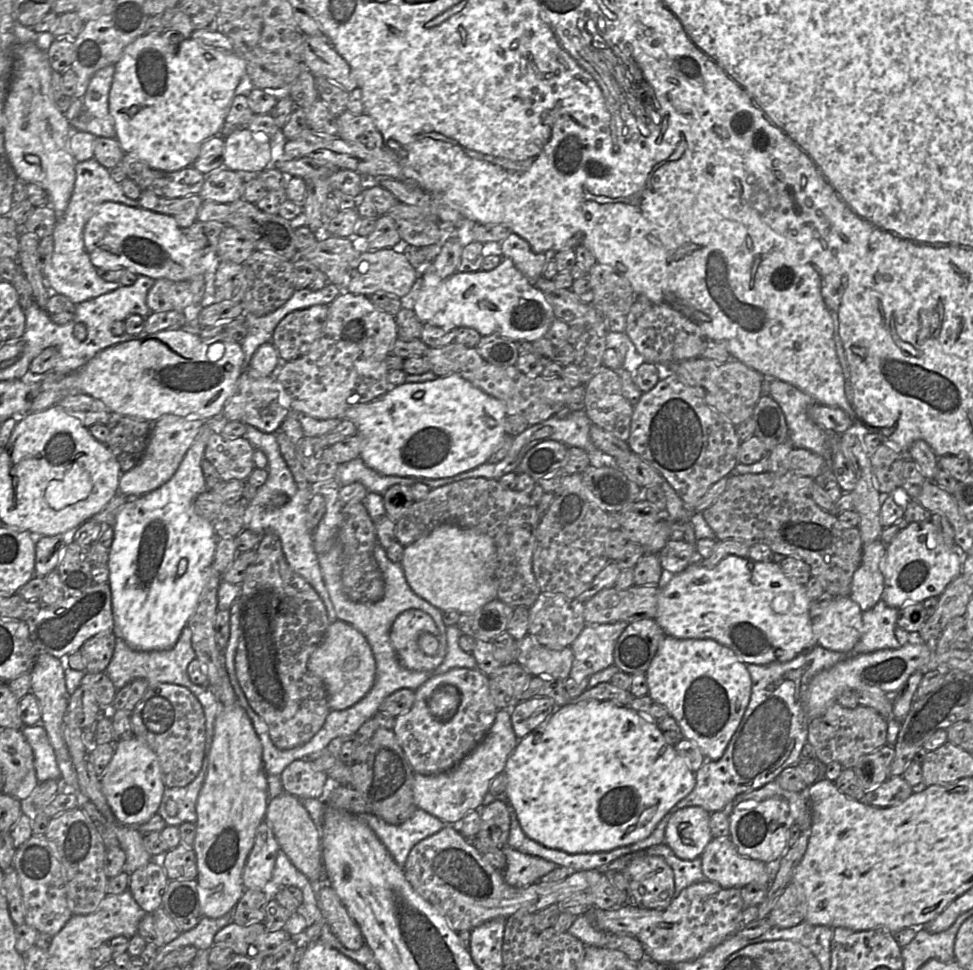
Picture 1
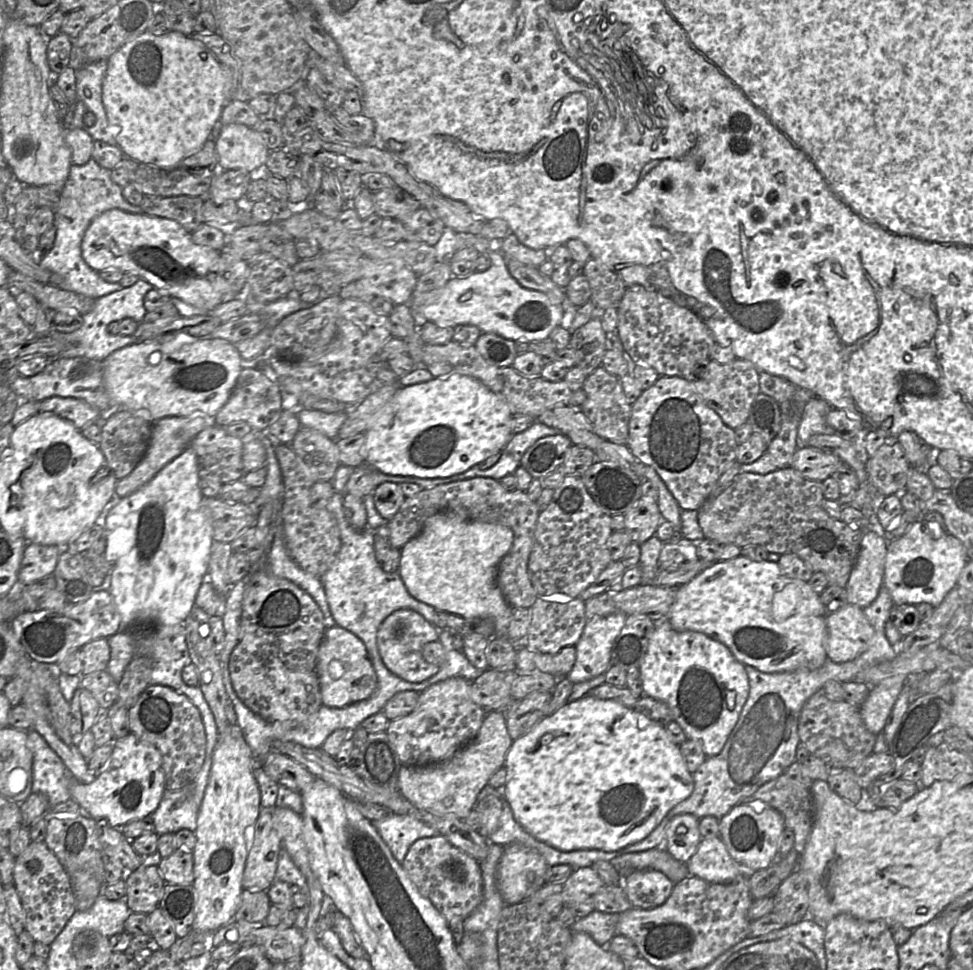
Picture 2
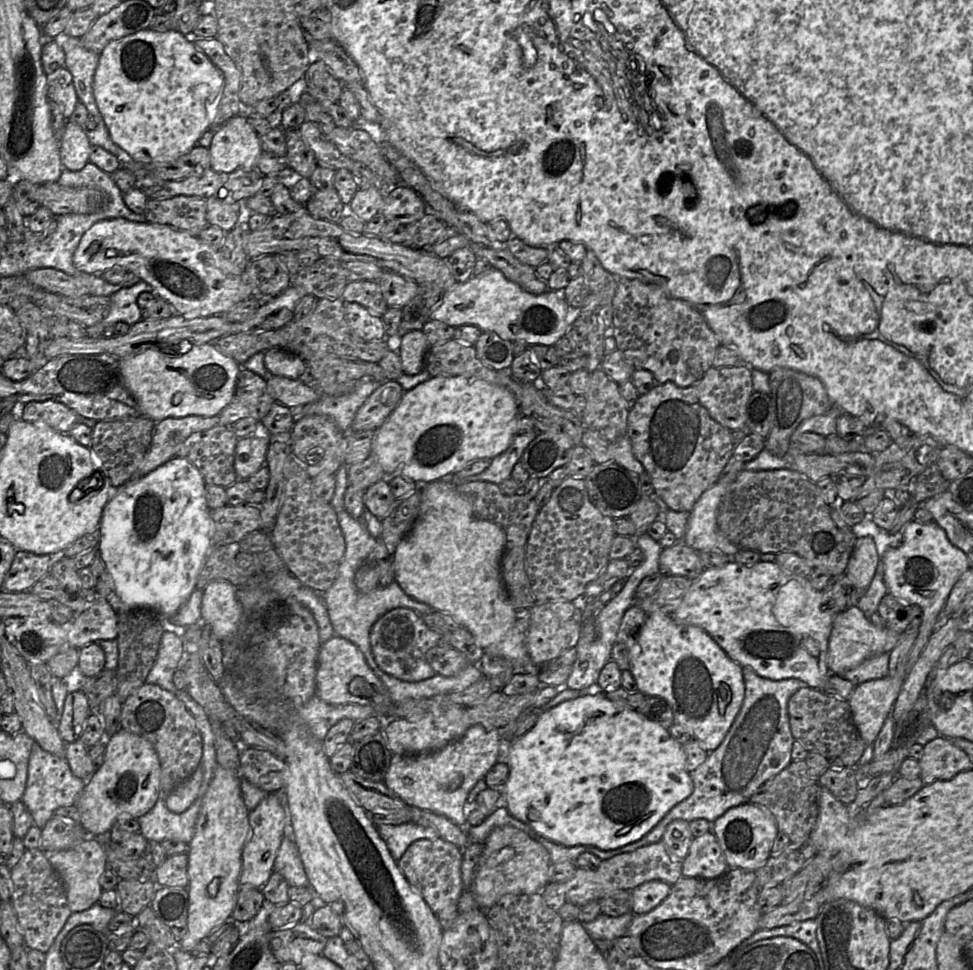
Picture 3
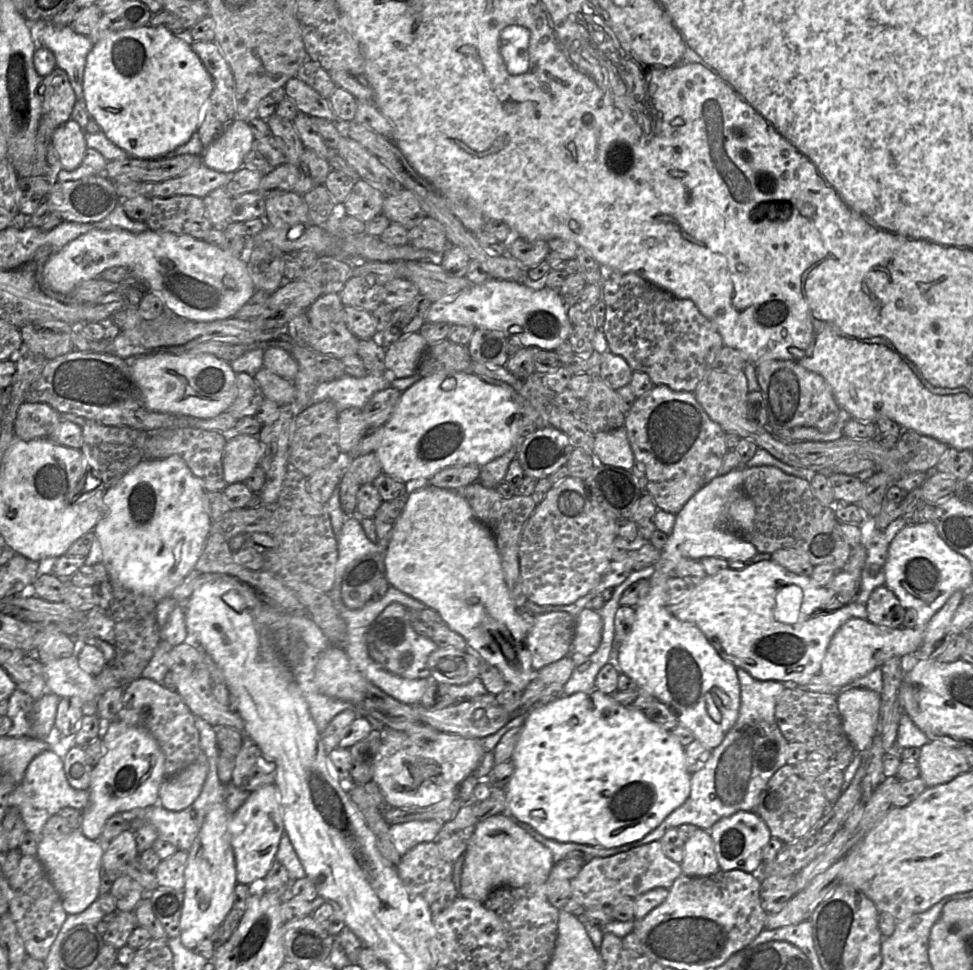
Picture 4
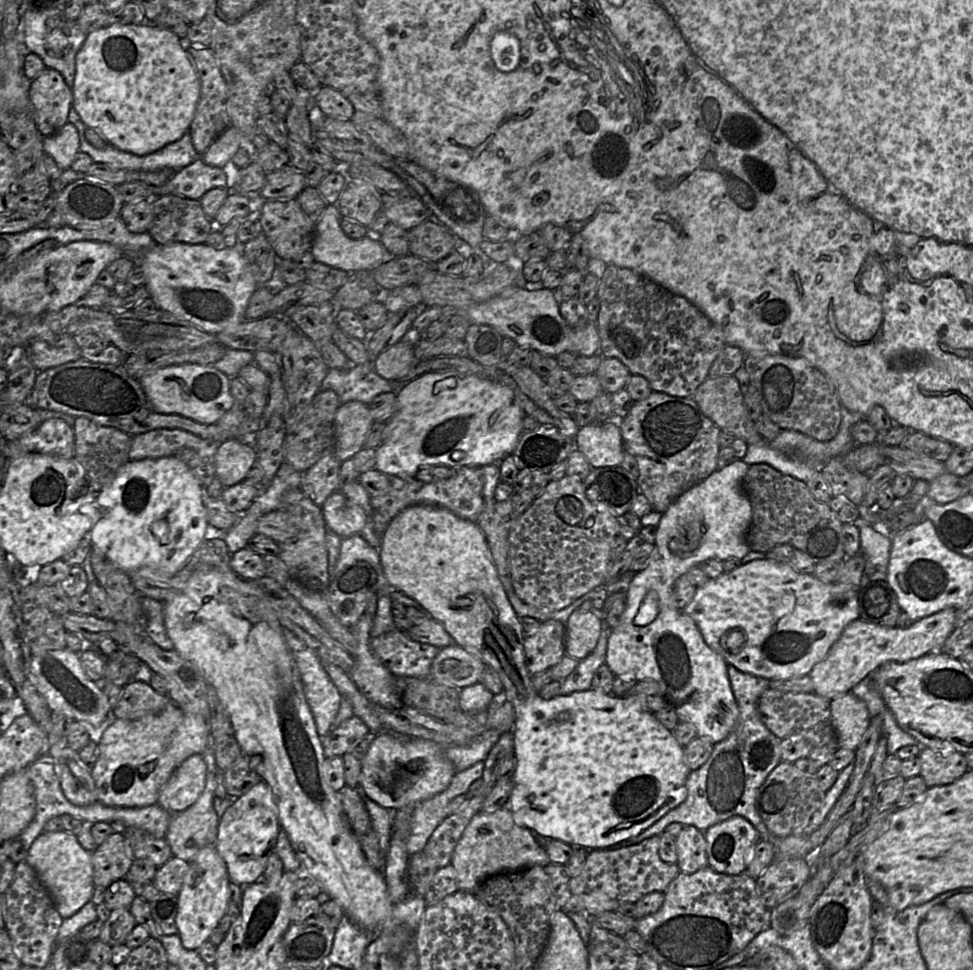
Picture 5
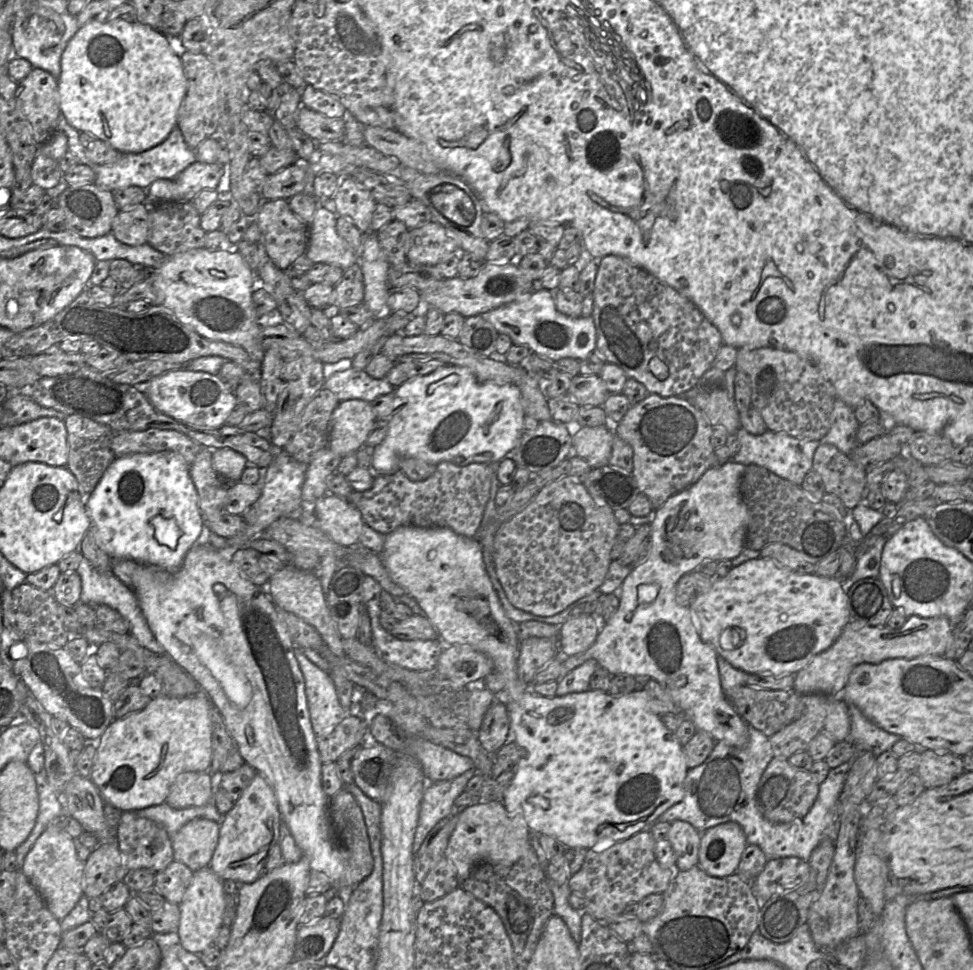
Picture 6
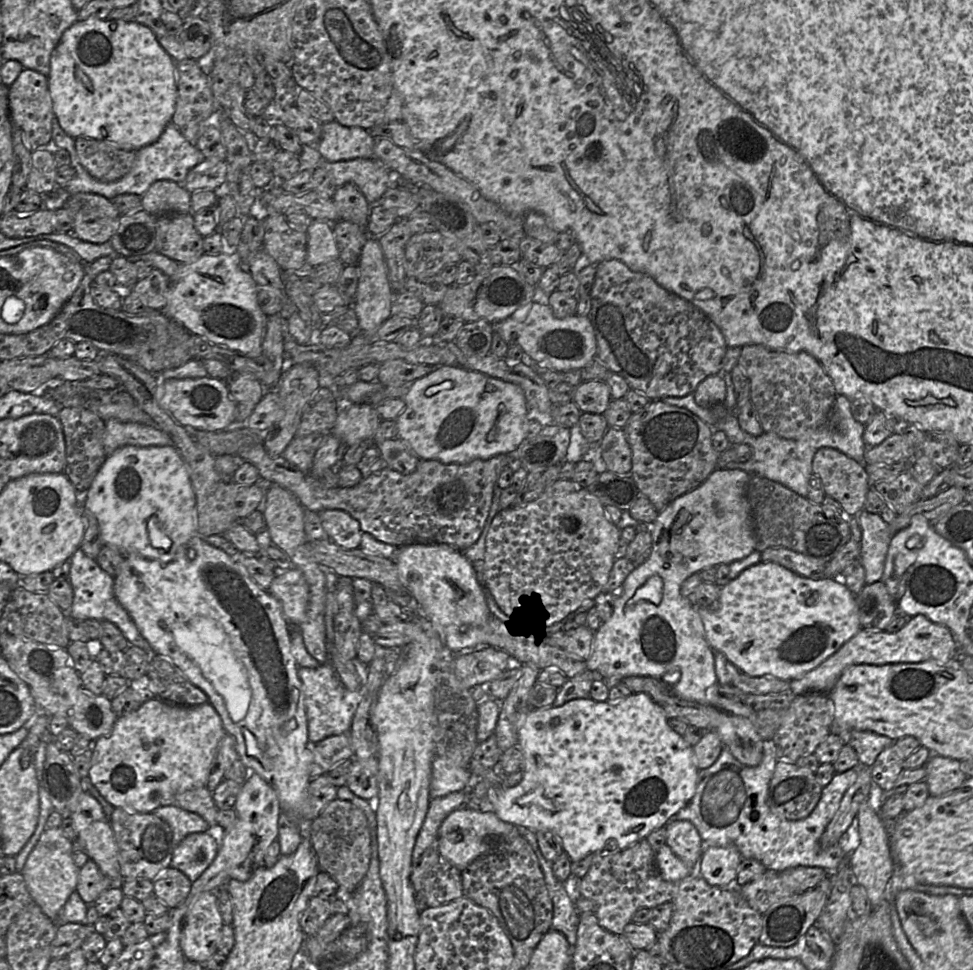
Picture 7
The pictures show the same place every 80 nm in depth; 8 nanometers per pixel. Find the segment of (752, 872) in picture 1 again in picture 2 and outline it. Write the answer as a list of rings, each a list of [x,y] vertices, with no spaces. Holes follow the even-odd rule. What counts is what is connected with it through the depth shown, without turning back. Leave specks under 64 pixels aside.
[[[719,837],[702,838],[697,851],[686,862],[691,876],[709,883],[725,884],[744,874],[746,870],[729,854]]]

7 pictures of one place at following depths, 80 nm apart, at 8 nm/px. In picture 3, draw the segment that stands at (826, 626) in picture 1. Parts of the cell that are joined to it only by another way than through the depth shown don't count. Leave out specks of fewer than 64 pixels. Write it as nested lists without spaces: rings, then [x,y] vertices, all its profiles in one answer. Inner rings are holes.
[[[857,606],[849,607],[834,618],[828,644],[828,668],[831,674],[841,676],[876,655],[890,653],[899,643],[900,638],[900,634],[875,627]]]

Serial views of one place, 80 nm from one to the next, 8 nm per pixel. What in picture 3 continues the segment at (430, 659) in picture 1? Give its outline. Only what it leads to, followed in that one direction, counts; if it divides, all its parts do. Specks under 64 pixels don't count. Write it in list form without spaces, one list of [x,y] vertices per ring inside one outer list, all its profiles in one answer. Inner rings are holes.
[[[395,608],[381,616],[370,631],[374,659],[387,674],[408,682],[419,682],[436,675],[426,660],[426,652],[441,644],[441,635],[430,629],[421,615],[410,608]]]

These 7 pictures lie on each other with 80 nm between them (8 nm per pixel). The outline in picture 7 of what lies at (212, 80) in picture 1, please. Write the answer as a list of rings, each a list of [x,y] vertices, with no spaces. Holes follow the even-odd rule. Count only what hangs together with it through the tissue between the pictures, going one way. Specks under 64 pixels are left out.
[[[90,16],[76,21],[63,33],[51,55],[48,86],[54,114],[69,136],[107,141],[122,149],[138,151],[156,142],[172,122],[178,92],[176,62],[148,26]]]

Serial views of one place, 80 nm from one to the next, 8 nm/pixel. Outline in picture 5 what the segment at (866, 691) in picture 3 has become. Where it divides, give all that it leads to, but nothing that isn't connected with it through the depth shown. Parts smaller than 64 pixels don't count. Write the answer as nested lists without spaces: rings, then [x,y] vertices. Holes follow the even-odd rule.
[[[848,692],[831,699],[830,708],[839,747],[855,752],[871,722],[866,703]]]

